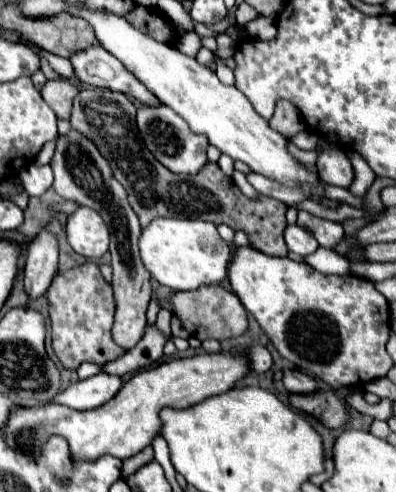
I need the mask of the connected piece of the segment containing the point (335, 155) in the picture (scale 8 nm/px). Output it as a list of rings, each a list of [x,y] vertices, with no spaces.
[[[320,150],[316,158],[318,174],[324,182],[348,188],[354,180],[354,170],[342,150]]]

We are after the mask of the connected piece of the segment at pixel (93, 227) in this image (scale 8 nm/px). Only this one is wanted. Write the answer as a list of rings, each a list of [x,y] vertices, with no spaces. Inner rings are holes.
[[[76,208],[68,216],[66,238],[72,250],[86,258],[102,258],[108,252],[108,228],[92,208]]]

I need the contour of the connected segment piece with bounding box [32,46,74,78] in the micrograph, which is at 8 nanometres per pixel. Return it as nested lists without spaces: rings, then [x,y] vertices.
[[[32,46],[32,50],[36,50],[36,54],[44,54],[46,58],[48,58],[48,62],[50,62],[50,66],[60,74],[60,76],[64,76],[64,78],[74,78],[72,76],[72,66],[68,64],[68,58],[60,58],[60,56],[52,56],[50,52],[44,52],[44,50],[40,50],[40,48],[36,48],[36,46]]]

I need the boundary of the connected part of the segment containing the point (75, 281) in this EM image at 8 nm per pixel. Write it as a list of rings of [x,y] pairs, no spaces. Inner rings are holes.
[[[92,262],[58,272],[48,290],[48,314],[50,314],[50,334],[52,348],[60,364],[68,370],[76,370],[82,362],[94,362],[104,366],[120,358],[126,350],[112,340],[112,322],[116,312],[116,302],[112,286],[100,274],[100,268]]]

